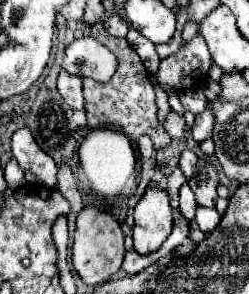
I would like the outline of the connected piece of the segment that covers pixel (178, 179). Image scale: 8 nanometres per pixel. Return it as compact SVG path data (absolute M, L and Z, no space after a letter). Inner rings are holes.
M176 169L170 177L168 177L168 191L170 191L170 203L174 207L174 211L178 211L178 189L186 183L186 177L182 175L180 169Z

